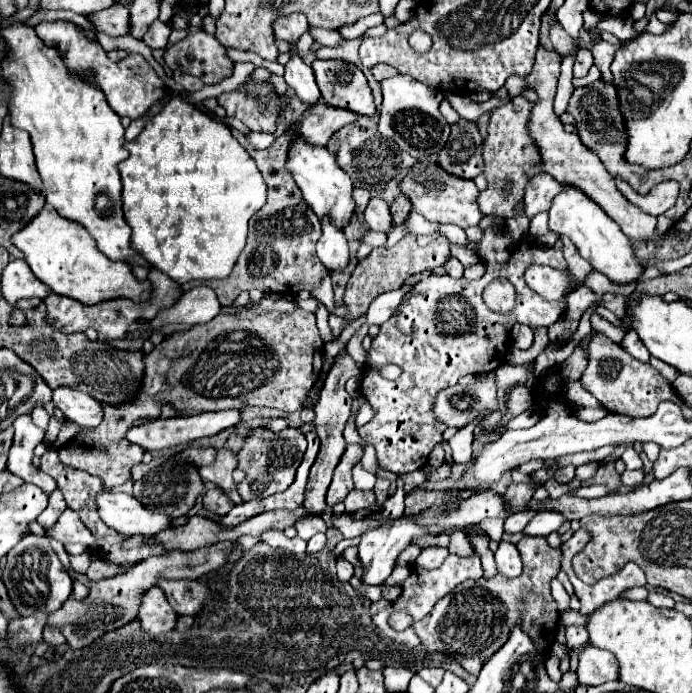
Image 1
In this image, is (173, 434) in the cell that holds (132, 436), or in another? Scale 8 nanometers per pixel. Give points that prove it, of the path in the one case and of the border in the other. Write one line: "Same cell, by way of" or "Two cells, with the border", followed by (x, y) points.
Same cell, by way of (164, 442)

